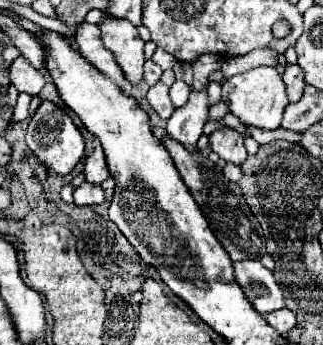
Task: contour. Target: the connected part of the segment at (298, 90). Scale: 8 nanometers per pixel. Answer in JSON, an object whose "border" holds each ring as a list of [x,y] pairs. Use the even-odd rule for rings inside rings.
{"border":[[[294,46],[289,47],[284,55],[288,63],[283,69],[283,81],[287,85],[289,101],[295,103],[295,101],[301,99],[307,83],[305,83],[305,75],[301,75],[301,67],[297,67],[297,54]]]}

